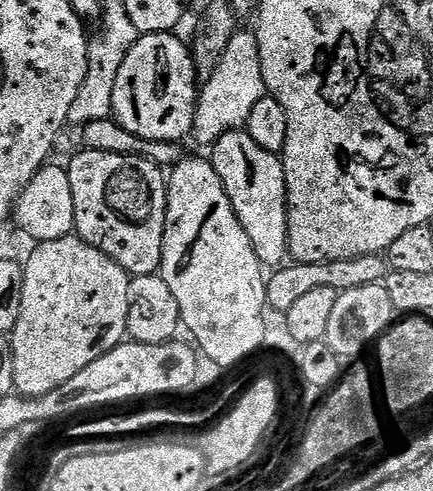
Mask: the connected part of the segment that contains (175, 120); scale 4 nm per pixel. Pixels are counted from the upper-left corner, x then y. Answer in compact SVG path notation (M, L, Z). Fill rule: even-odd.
M147 32L139 35L138 41L132 46L132 50L128 50L124 58L124 66L120 66L120 75L116 77L116 91L112 94L114 103L112 116L120 126L124 126L124 130L145 140L182 142L193 130L199 89L198 71L194 69L187 41L181 40L174 32Z

